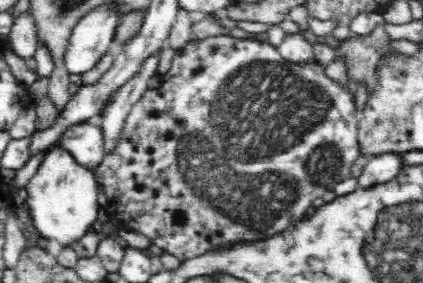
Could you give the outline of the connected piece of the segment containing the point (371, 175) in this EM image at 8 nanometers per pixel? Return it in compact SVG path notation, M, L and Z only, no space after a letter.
M385 152L384 155L376 155L362 170L358 178L359 187L368 189L378 184L385 184L394 180L404 168L402 153Z

